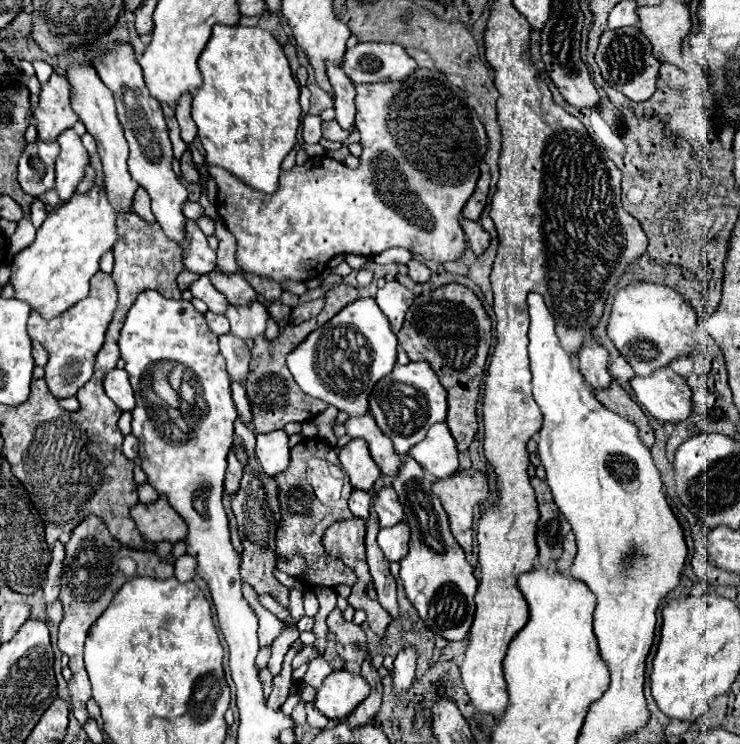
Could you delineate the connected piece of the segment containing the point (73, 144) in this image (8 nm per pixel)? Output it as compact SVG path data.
M73 128L67 132L61 132L57 138L61 146L61 154L57 158L57 180L55 190L61 196L61 200L69 200L79 184L79 180L85 176L85 166L89 164L89 154L81 144L81 138L75 134Z

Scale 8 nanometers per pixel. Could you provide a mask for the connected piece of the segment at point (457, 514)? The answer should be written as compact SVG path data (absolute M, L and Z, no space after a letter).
M475 468L457 470L447 480L437 480L433 492L439 496L451 524L451 532L465 552L471 552L473 542L473 510L487 500L487 476Z

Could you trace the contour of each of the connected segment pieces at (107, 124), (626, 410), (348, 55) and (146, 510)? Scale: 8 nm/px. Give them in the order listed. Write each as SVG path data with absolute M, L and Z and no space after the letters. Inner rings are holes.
M71 64L67 68L67 80L73 86L73 110L77 112L79 120L85 124L87 132L97 140L97 154L99 154L101 164L103 164L107 196L119 212L131 212L133 196L139 185L131 178L131 174L127 170L129 148L127 148L127 140L123 136L123 128L115 116L115 102L113 102L111 90L107 90L103 86L95 68L83 66L83 64Z
M613 382L613 384L611 384L607 390L603 390L603 392L597 392L597 400L599 400L605 408L609 408L611 412L615 412L615 414L627 418L631 424L635 424L637 430L639 430L639 438L643 438L643 444L645 444L647 448L653 446L655 436L653 436L653 432L651 432L653 428L649 426L649 420L647 420L645 412L639 408L639 404L637 404L617 382Z
M359 42L351 48L345 50L343 58L343 70L351 78L353 84L363 84L363 82L399 82L405 80L413 70L417 70L417 62L405 52L403 46L399 44L375 44L375 42Z
M159 498L153 504L135 504L131 508L131 518L137 524L143 540L149 544L157 542L179 542L187 534L187 524L183 518L169 506L165 498Z

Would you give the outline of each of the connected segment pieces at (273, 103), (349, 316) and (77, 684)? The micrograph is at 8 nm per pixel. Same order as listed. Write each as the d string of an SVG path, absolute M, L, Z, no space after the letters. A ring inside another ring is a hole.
M213 26L213 34L199 56L203 84L193 96L191 116L199 128L207 164L215 164L231 172L247 186L273 194L279 188L279 172L283 158L297 144L297 128L301 124L299 86L293 80L289 62L281 44L259 26Z
M359 298L321 328L313 330L293 352L289 352L287 366L305 394L337 406L351 418L369 412L369 394L373 386L393 370L395 360L397 338L391 332L389 320L373 298ZM333 334L345 334L345 346L335 344Z
M89 516L85 518L73 532L71 540L65 544L67 546L67 556L65 556L65 570L61 576L61 594L59 600L63 604L63 620L59 622L59 640L57 646L63 654L69 656L69 668L73 672L69 680L69 692L71 692L71 708L79 724L85 724L89 718L85 704L91 698L91 686L89 678L83 666L83 642L87 638L87 632L91 624L101 616L101 612L109 606L117 590L127 582L127 576L119 570L117 562L121 558L133 558L137 564L135 576L151 576L155 580L165 580L173 576L173 564L167 560L161 560L153 552L141 552L141 550L131 550L121 546L117 540L111 538L107 526L97 518Z

